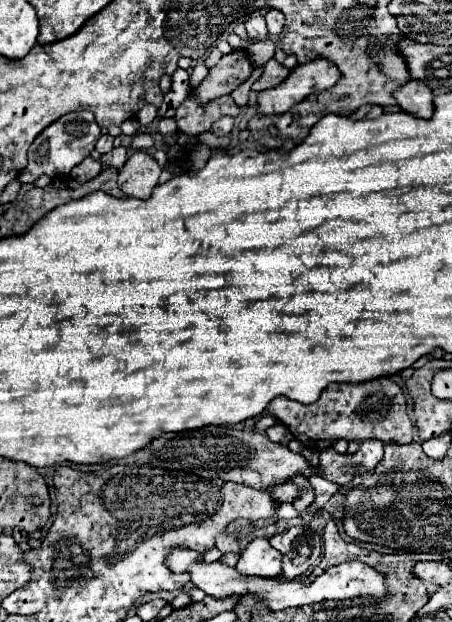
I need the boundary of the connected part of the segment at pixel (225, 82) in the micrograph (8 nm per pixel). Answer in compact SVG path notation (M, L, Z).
M237 50L219 60L207 74L207 78L193 90L197 100L205 106L209 100L231 94L241 82L245 82L253 72L247 52Z

